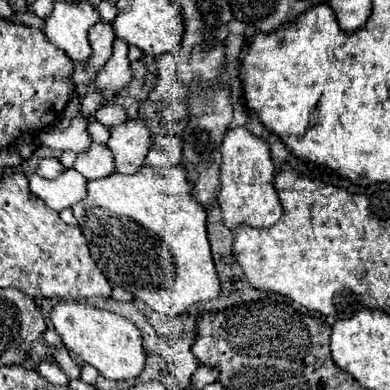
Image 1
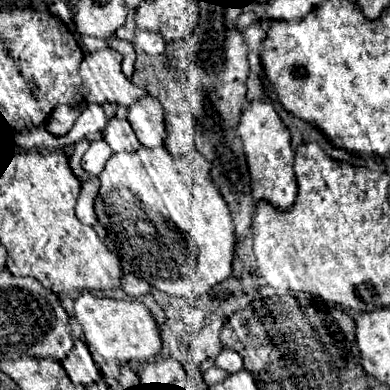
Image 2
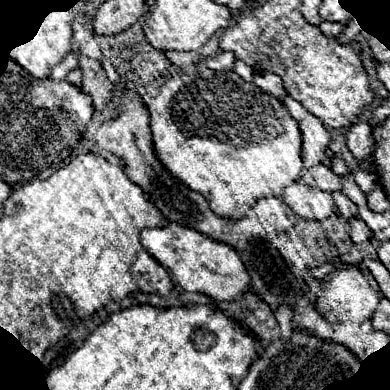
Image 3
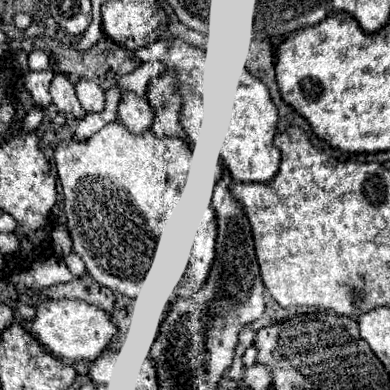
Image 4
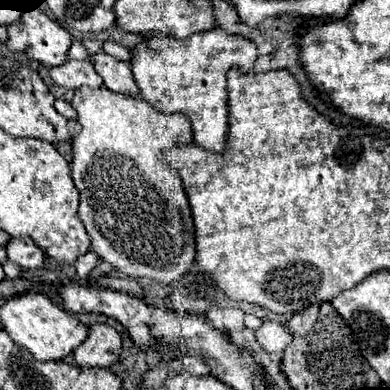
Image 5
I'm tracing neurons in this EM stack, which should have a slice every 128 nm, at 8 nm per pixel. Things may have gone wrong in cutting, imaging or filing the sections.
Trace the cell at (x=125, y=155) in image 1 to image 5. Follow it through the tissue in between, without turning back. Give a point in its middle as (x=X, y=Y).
(x=73, y=74)

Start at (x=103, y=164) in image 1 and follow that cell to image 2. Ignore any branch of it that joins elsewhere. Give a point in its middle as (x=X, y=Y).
(x=120, y=135)

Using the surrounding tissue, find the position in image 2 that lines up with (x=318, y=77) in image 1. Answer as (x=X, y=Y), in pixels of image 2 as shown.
(x=340, y=64)

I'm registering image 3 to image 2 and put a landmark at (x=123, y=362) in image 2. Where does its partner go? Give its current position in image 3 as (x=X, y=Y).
(x=151, y=0)

